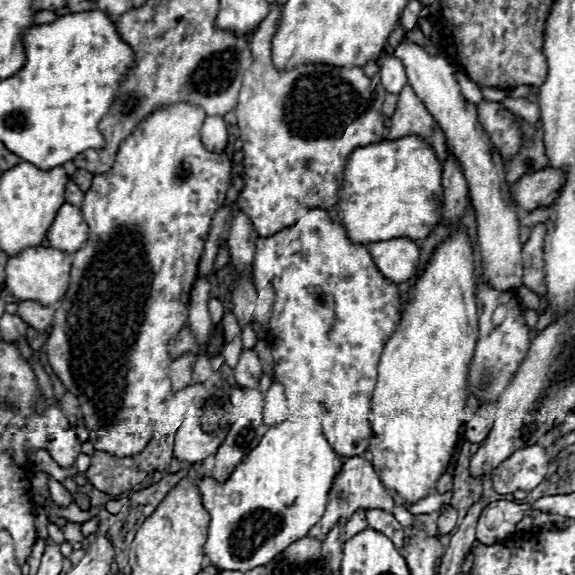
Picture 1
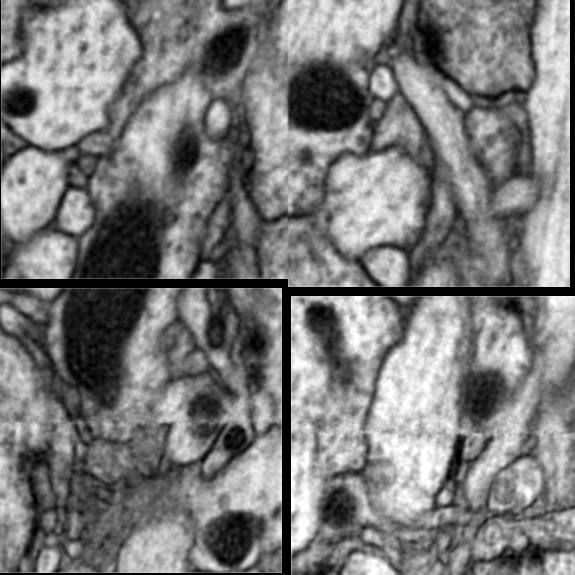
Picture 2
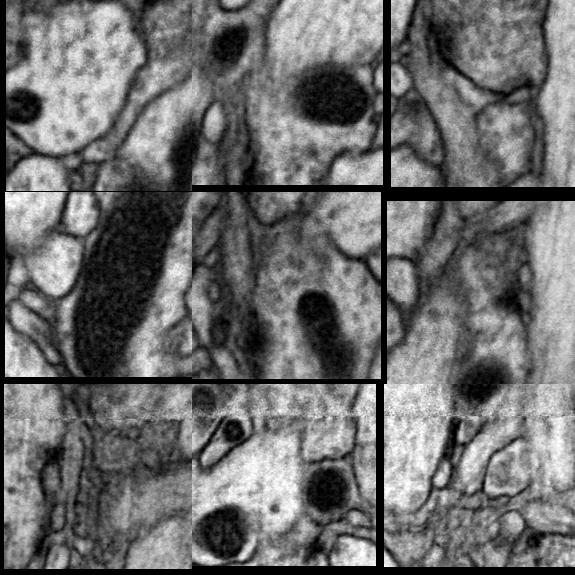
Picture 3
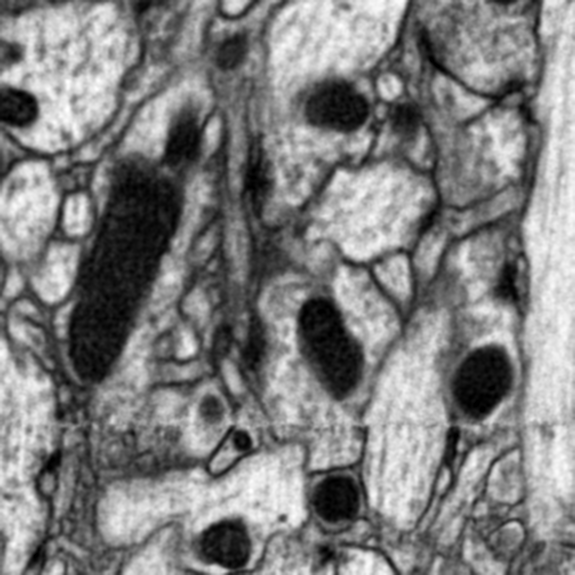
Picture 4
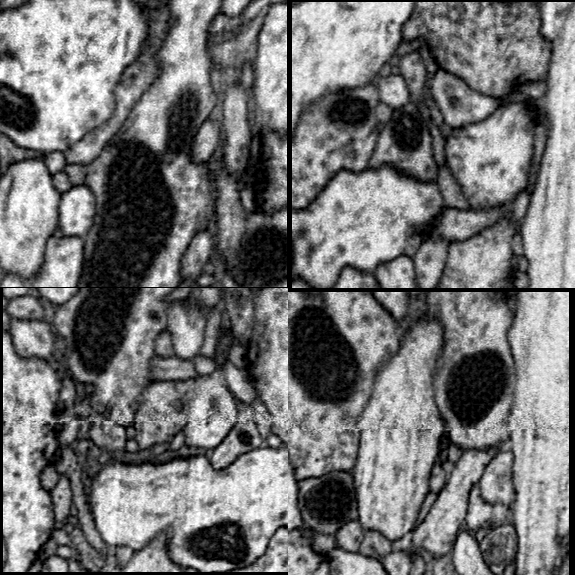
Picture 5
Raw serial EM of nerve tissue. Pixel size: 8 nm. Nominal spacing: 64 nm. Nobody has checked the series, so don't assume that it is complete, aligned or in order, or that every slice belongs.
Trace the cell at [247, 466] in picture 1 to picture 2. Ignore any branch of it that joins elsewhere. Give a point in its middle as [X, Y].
[260, 501]

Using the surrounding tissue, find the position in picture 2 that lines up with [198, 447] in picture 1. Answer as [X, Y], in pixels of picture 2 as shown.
[187, 451]

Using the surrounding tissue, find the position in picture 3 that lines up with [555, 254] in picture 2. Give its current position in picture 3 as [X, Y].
[564, 264]

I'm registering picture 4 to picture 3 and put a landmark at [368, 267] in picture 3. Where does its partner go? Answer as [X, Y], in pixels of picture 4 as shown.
[371, 272]

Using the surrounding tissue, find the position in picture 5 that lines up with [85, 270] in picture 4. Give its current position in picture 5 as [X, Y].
[84, 269]

